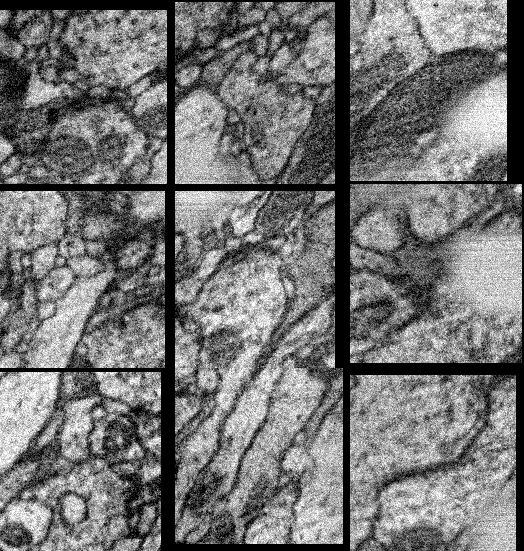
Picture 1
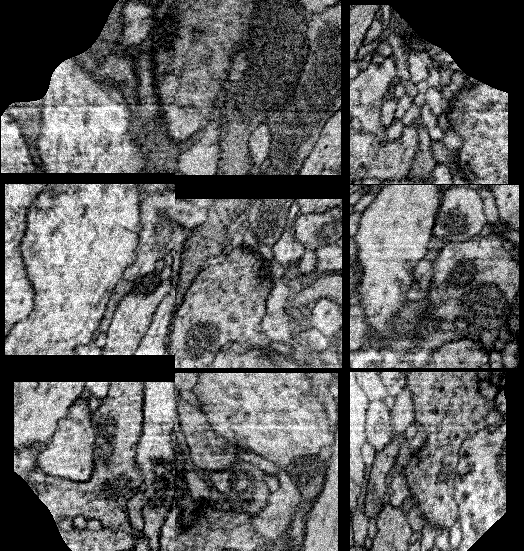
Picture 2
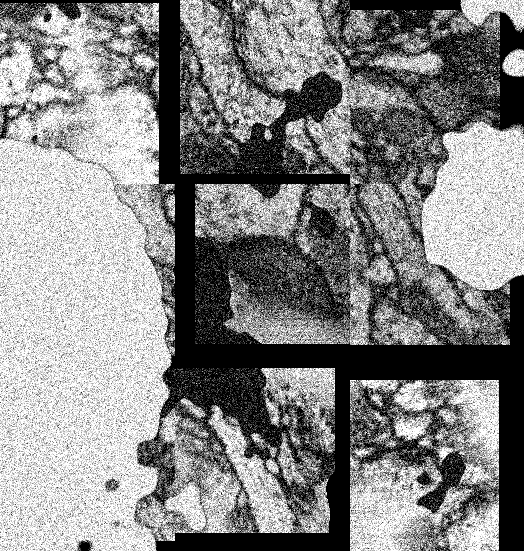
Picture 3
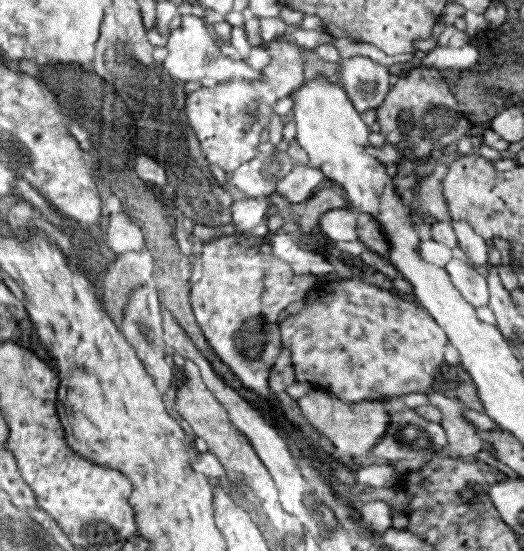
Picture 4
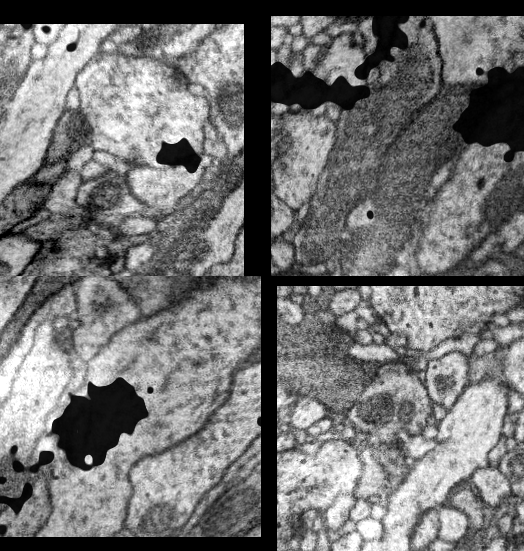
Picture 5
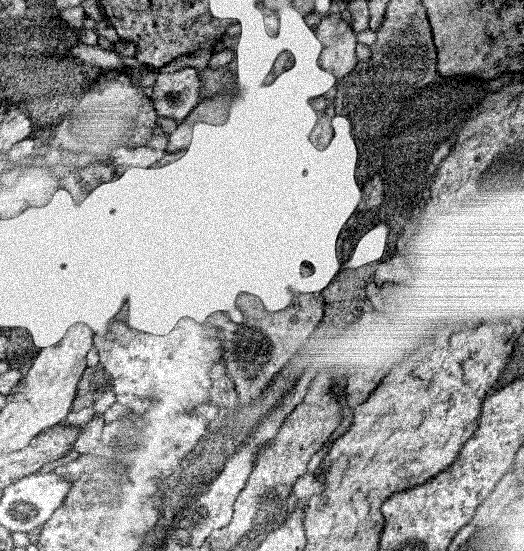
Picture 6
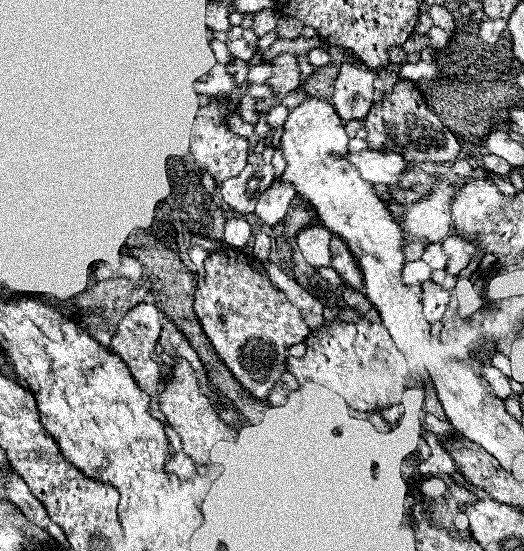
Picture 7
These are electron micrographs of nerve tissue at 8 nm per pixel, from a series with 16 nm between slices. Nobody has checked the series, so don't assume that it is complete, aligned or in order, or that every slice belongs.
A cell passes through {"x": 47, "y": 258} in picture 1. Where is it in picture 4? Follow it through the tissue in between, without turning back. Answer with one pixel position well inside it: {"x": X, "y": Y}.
{"x": 474, "y": 247}

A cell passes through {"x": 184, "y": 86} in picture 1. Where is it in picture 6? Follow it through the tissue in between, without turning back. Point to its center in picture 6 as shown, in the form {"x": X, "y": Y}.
{"x": 222, "y": 58}

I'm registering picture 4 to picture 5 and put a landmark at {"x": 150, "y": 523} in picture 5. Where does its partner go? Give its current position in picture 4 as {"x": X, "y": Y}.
{"x": 108, "y": 536}

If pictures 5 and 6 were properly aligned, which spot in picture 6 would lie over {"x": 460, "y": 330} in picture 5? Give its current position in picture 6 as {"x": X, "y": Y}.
{"x": 193, "y": 47}

